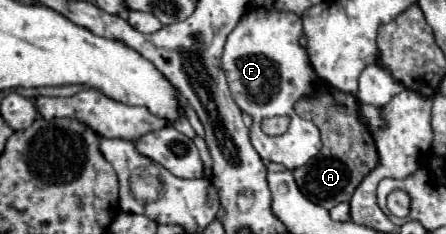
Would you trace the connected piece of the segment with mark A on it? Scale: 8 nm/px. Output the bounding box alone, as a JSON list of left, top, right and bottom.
[293,82,377,210]

